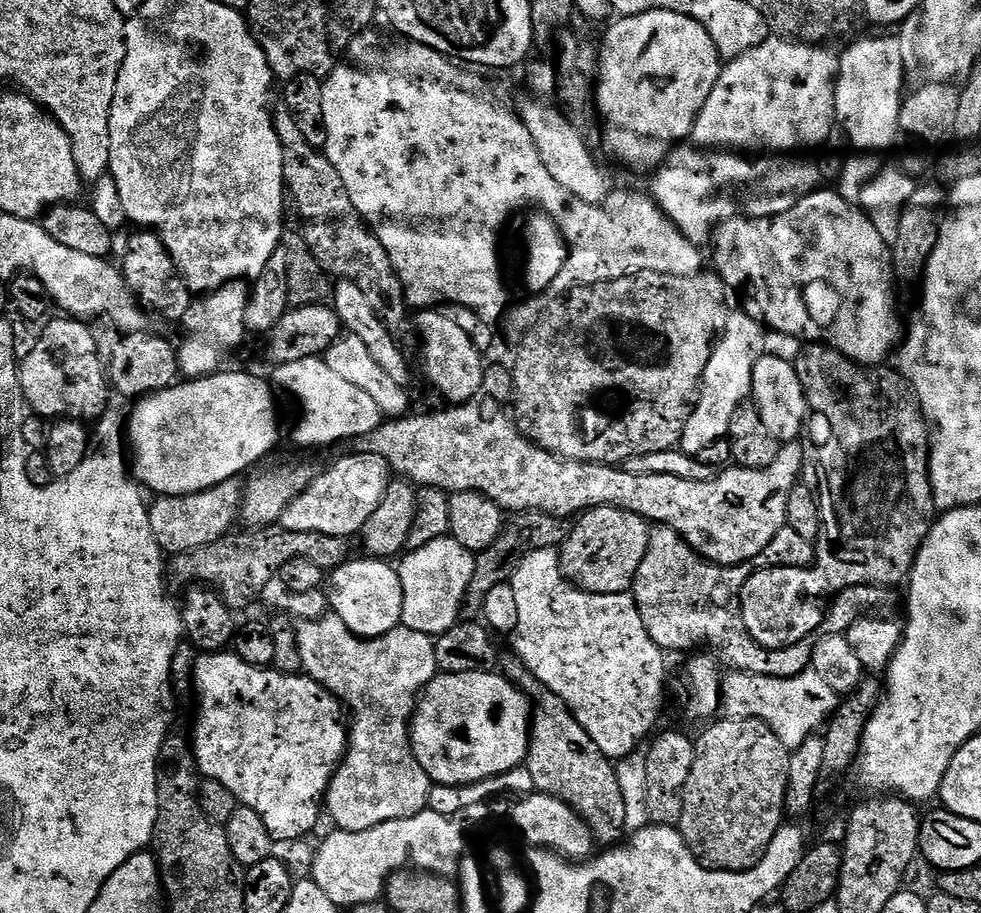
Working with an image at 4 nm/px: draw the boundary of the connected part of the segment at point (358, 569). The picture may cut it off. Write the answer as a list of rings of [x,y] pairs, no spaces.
[[[349,559],[341,568],[333,568],[326,580],[329,609],[355,636],[371,638],[385,636],[400,624],[402,614],[402,584],[400,573],[387,559]]]

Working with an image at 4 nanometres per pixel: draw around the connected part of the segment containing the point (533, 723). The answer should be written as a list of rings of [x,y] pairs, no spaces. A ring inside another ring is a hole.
[[[515,654],[501,655],[498,668],[505,679],[530,701],[528,758],[526,767],[536,792],[561,800],[583,818],[592,839],[600,846],[616,846],[625,839],[624,802],[616,778],[616,764],[594,746],[594,740],[578,726],[574,714],[545,684],[538,683]]]

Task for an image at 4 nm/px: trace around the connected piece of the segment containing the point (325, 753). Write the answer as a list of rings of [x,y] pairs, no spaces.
[[[232,650],[205,652],[197,655],[196,669],[192,672],[192,679],[194,692],[196,688],[197,694],[200,695],[200,709],[196,712],[196,729],[192,732],[190,747],[199,775],[205,780],[222,782],[222,786],[226,786],[226,790],[230,790],[230,794],[234,794],[237,805],[254,810],[254,814],[258,814],[262,818],[262,822],[266,822],[266,830],[270,830],[273,841],[302,839],[319,822],[320,816],[322,820],[322,797],[327,793],[328,783],[331,782],[337,766],[344,759],[348,747],[346,712],[340,701],[306,674],[284,675],[273,667],[250,666],[250,662],[242,662],[242,658],[238,658],[235,651]]]

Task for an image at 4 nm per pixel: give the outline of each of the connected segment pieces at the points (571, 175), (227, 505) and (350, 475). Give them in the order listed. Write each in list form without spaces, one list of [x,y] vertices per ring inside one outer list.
[[[527,98],[518,107],[518,115],[522,126],[529,132],[533,144],[538,148],[538,155],[542,158],[542,166],[550,170],[554,182],[562,186],[574,198],[582,202],[603,205],[607,201],[610,185],[603,172],[596,166],[592,157],[593,149],[584,141],[581,134],[569,120],[566,119],[559,107],[552,108],[540,98]]]
[[[235,479],[213,488],[203,488],[201,492],[191,492],[188,496],[156,496],[154,502],[148,504],[154,542],[161,552],[174,557],[187,552],[189,548],[225,539],[233,531],[232,523],[236,524],[240,515],[241,493],[241,481]]]
[[[353,451],[352,456],[336,460],[281,514],[279,527],[286,530],[314,530],[318,534],[355,537],[361,526],[378,510],[390,479],[390,469],[382,458],[369,452]]]

